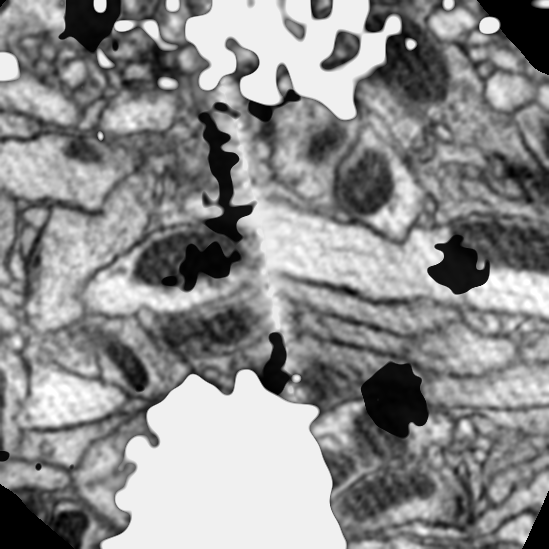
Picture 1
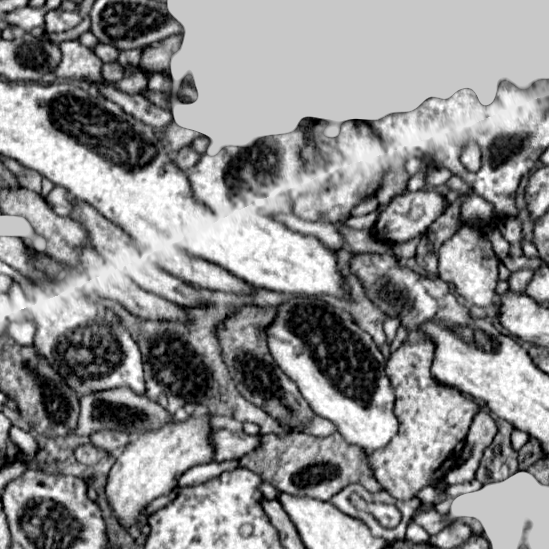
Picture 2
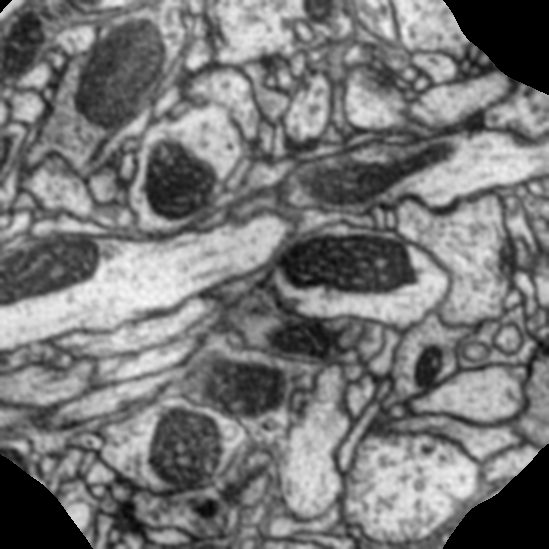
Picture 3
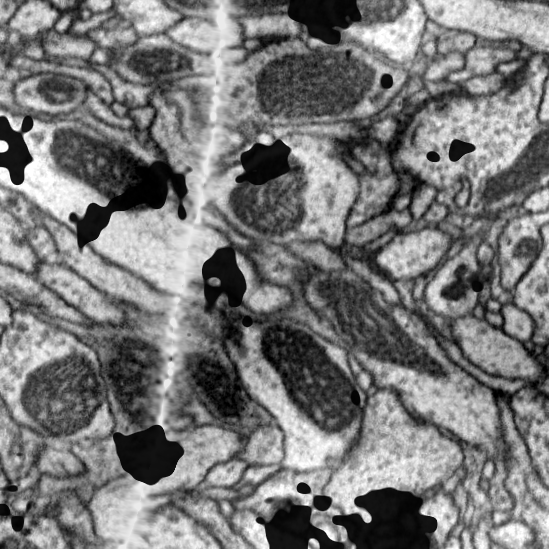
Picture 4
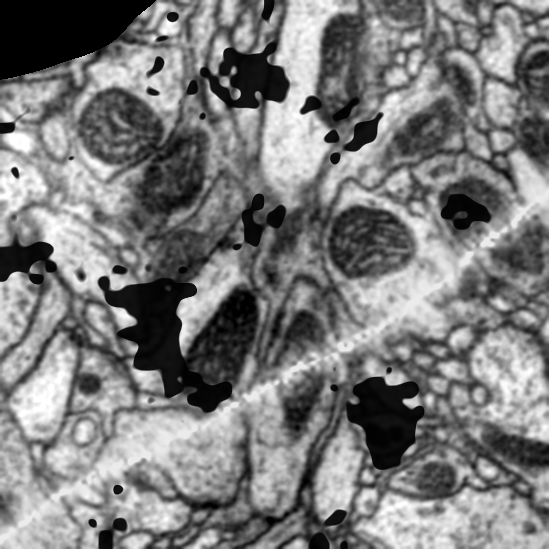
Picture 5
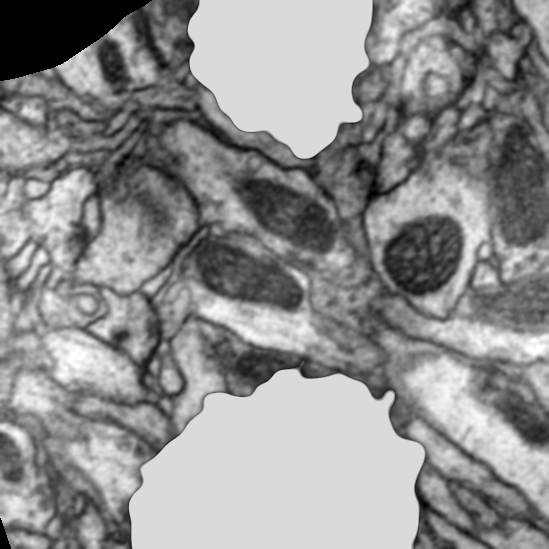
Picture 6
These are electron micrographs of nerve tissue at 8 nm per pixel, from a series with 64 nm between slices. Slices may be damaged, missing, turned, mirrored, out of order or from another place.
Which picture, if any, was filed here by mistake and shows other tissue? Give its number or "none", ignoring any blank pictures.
none

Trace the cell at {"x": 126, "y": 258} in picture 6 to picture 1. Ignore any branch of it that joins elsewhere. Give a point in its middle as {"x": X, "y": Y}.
{"x": 72, "y": 245}

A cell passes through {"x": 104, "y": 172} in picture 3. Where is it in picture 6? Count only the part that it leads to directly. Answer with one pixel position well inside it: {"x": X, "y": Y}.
{"x": 485, "y": 273}

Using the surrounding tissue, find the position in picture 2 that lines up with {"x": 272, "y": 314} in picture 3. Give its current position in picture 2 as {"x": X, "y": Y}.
{"x": 243, "y": 326}

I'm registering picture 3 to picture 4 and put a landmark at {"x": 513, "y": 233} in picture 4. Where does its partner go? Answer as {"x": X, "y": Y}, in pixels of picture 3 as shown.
{"x": 362, "y": 15}

